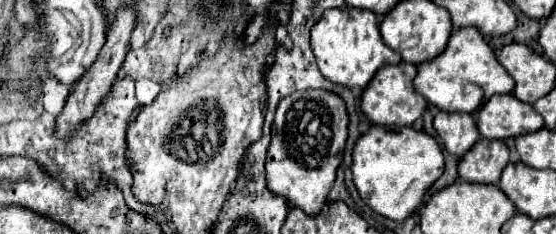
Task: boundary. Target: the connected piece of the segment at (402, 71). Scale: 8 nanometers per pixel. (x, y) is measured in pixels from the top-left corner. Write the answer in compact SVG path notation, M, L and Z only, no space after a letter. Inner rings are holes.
M400 62L396 66L382 66L374 80L366 86L362 94L362 112L374 122L382 126L412 126L428 108L428 102L424 96L420 96L412 80L416 76L416 66L408 62Z

